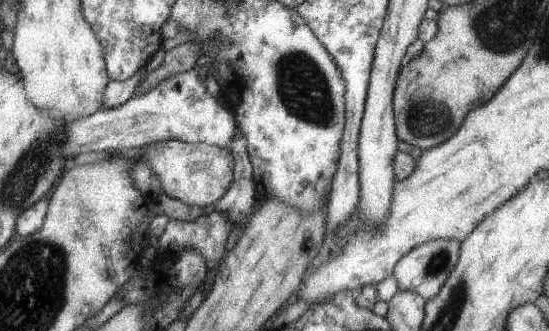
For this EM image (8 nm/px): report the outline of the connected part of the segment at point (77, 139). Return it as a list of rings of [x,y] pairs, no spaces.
[[[193,70],[172,75],[141,96],[132,97],[113,109],[100,109],[88,118],[65,124],[67,135],[63,150],[74,157],[82,152],[120,151],[143,148],[151,143],[179,140],[185,143],[216,145],[229,148],[236,136],[238,121],[234,112],[224,108],[215,96],[210,95],[199,74]]]

